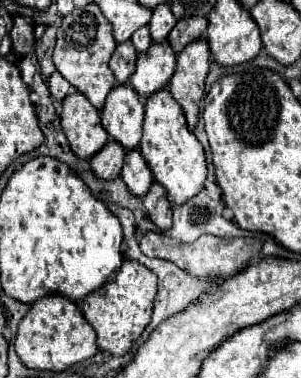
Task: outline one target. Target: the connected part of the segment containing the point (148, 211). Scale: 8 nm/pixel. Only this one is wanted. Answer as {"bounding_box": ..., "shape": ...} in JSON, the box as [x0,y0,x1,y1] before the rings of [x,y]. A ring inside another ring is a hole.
{"bounding_box":[143,183,171,231],"shape":[[[153,183],[149,193],[143,197],[143,209],[145,209],[145,215],[161,231],[167,231],[171,227],[171,203],[167,201],[167,195],[159,183]]]}

